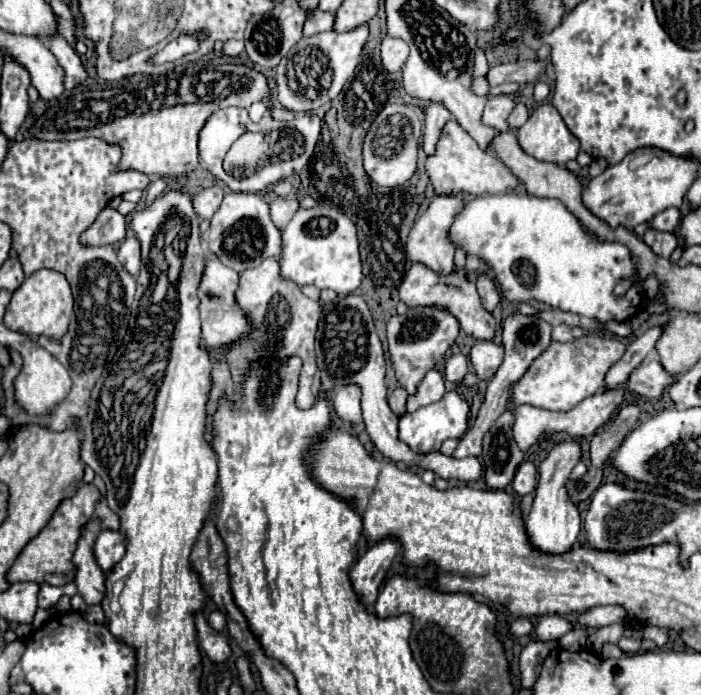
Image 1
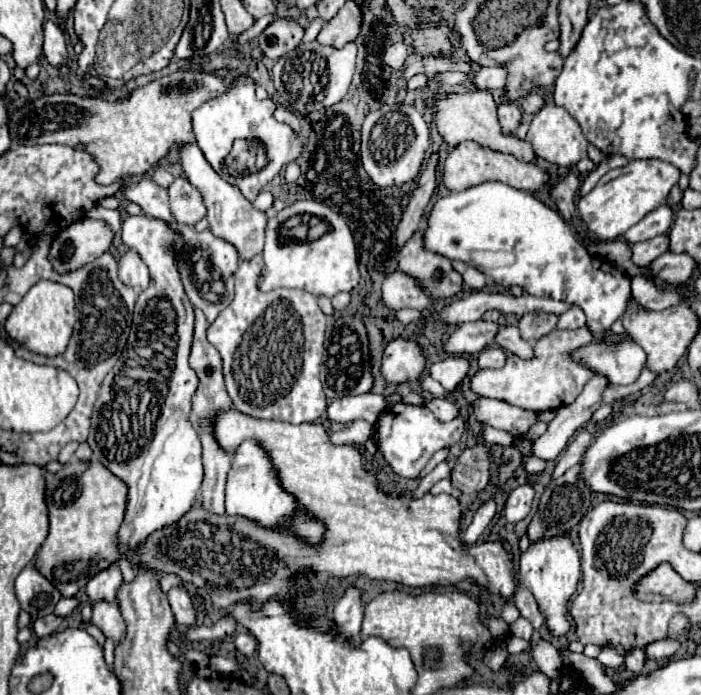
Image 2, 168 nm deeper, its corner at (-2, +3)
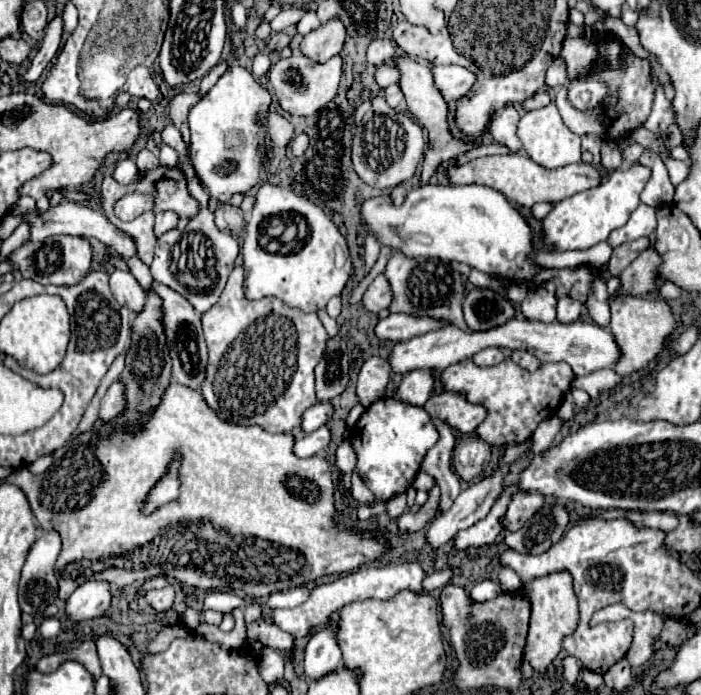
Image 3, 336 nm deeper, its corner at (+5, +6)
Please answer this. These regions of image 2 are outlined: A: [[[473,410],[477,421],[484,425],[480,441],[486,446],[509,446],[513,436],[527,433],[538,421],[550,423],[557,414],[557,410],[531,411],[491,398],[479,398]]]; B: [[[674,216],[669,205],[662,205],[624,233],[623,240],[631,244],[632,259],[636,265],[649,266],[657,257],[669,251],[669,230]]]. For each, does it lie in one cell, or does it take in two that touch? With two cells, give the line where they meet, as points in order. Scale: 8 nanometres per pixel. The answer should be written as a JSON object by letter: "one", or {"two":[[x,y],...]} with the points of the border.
{"A":{"two":[[484,425],[489,424],[494,428],[502,429],[513,435]]},"B":{"two":[[668,234],[658,234],[631,244]]}}

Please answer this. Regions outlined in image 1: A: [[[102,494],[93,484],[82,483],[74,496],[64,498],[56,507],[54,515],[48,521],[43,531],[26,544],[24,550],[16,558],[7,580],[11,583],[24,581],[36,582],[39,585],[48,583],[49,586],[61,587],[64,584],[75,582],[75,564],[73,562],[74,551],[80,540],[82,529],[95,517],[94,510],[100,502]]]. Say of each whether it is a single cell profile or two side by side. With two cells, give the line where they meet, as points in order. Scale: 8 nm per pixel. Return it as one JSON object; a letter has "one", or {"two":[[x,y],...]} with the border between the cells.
{"A":"one"}

